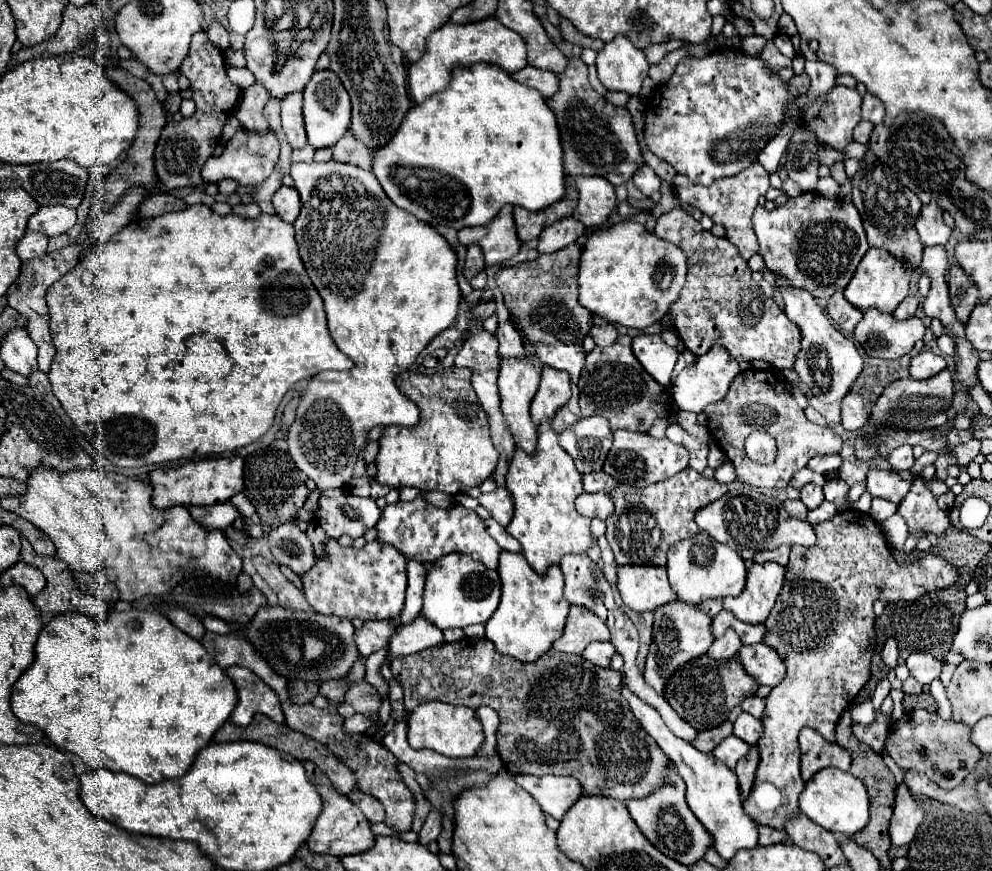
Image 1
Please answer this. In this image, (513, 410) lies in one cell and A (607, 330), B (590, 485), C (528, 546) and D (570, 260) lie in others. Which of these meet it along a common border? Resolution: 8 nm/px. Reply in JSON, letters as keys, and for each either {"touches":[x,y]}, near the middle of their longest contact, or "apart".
{"A":"apart","B":"apart","C":{"touches":[535,446]},"D":{"touches":[530,340]}}

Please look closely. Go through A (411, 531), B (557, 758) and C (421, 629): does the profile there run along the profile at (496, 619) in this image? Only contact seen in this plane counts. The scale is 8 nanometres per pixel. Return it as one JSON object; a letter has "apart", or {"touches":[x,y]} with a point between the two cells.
{"A":{"touches":[497,559]},"B":{"touches":[513,656]},"C":"apart"}

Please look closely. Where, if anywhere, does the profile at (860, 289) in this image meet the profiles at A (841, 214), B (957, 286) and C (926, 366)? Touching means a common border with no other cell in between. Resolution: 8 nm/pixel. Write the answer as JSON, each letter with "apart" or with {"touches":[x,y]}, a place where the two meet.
{"A":{"touches":[856,269]},"B":"apart","C":"apart"}

